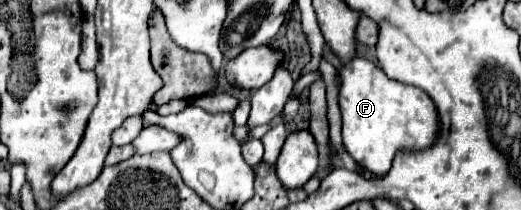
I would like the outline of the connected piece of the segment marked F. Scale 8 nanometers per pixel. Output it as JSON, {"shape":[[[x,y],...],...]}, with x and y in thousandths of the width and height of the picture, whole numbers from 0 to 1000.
{"shape":[[[622,224],[622,281],[637,300],[653,348],[653,443],[649,443],[649,500],[656,538],[656,662],[664,719],[679,748],[683,776],[695,776],[699,805],[706,805],[714,833],[741,833],[752,795],[756,729],[764,710],[814,710],[825,700],[841,643],[841,529],[829,490],[829,471],[802,414],[756,386],[741,367],[741,348],[722,319],[714,290],[679,271],[668,300],[653,300],[653,281],[633,243],[633,224]]]}

